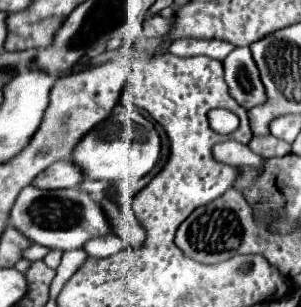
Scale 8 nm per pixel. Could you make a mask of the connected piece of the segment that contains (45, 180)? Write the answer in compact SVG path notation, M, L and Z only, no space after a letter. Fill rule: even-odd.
M56 161L46 171L42 171L32 185L38 185L40 189L66 189L66 187L78 187L84 181L84 173L78 165L72 161Z

